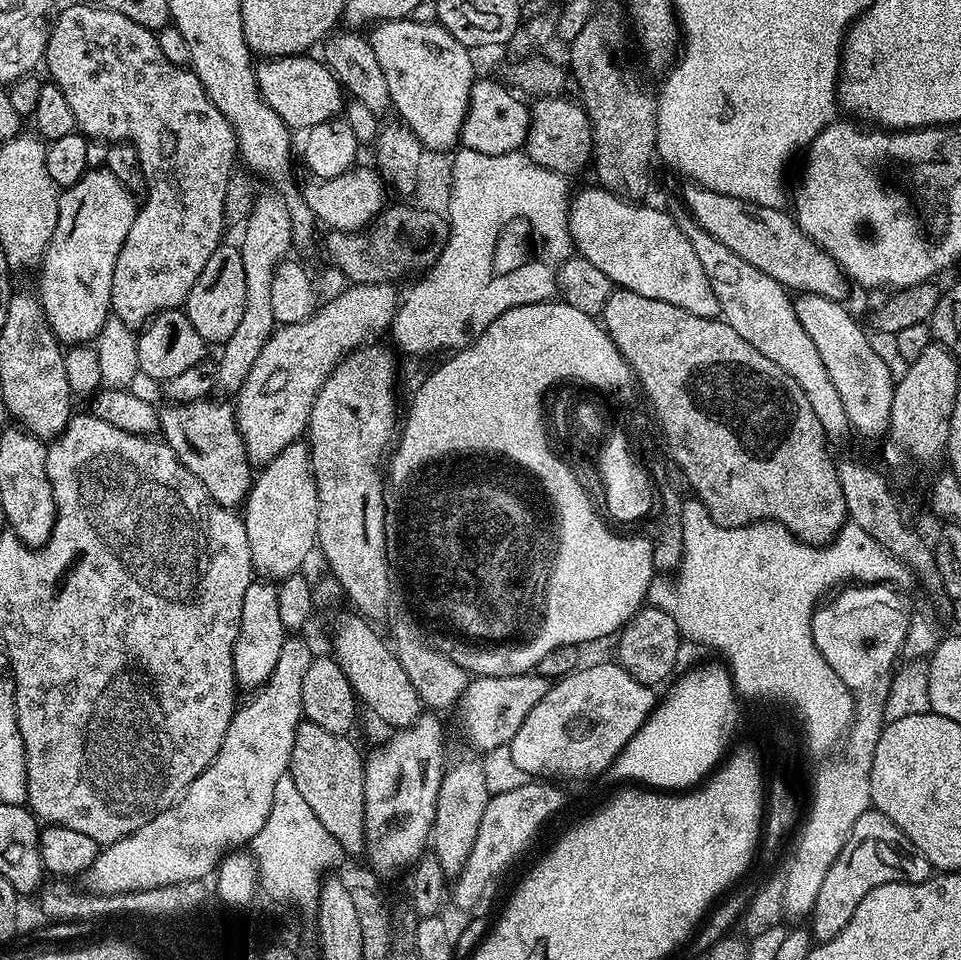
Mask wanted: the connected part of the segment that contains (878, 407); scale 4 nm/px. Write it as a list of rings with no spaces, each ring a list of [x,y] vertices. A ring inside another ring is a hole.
[[[809,292],[797,295],[794,300],[798,322],[802,322],[802,330],[806,330],[818,348],[822,363],[830,372],[830,379],[842,397],[842,406],[846,410],[852,432],[880,438],[887,432],[890,422],[894,378],[882,358],[874,354],[869,333],[860,329],[859,322],[844,306],[841,301]]]

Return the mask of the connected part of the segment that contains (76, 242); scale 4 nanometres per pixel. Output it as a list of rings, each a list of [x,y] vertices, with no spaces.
[[[105,167],[85,172],[81,180],[74,182],[74,186],[61,191],[58,226],[54,226],[54,238],[50,238],[50,246],[39,269],[38,287],[40,305],[48,319],[48,326],[61,345],[87,345],[95,341],[96,335],[107,322],[112,312],[114,262],[122,250],[122,242],[126,242],[126,234],[130,234],[130,226],[134,226],[137,211],[137,201],[126,190],[126,186],[122,186],[122,182],[118,182],[118,178]]]

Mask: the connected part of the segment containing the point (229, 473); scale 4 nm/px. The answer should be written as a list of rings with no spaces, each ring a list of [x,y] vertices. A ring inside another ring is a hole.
[[[211,399],[194,400],[185,404],[169,403],[159,409],[159,435],[174,454],[206,486],[210,498],[224,508],[239,509],[248,498],[254,479],[253,465],[248,462],[244,443],[236,431],[233,405],[211,404]],[[224,443],[224,444],[220,444]],[[220,444],[220,445],[216,445]]]

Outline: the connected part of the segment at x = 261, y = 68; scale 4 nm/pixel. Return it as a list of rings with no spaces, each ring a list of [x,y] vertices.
[[[312,54],[273,56],[261,59],[255,69],[262,98],[290,130],[313,128],[327,120],[337,119],[344,111],[346,89],[323,59],[316,57],[315,60]]]

